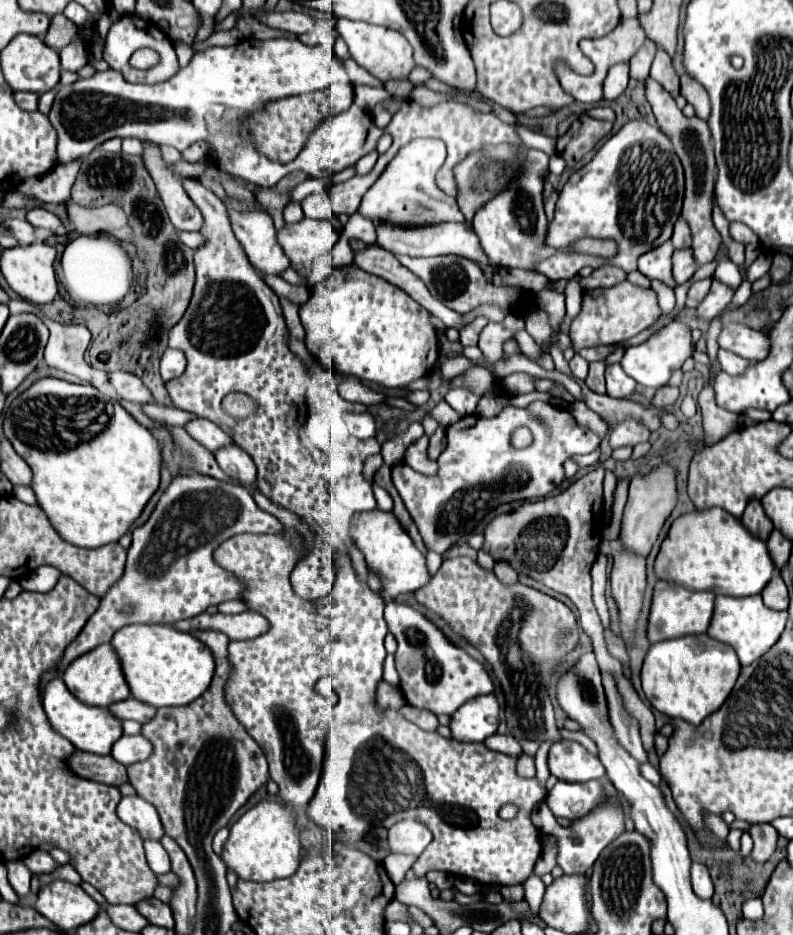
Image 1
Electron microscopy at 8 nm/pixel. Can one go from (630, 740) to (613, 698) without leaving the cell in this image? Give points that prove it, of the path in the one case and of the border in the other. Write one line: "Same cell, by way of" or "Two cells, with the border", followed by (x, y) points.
Same cell, by way of (618, 721)

